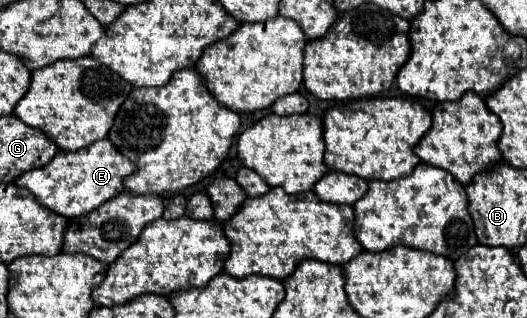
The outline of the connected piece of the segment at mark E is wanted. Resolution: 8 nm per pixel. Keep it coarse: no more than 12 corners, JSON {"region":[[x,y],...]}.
{"region":[[110,140],[60,150],[16,180],[60,216],[124,192],[136,164]]}

